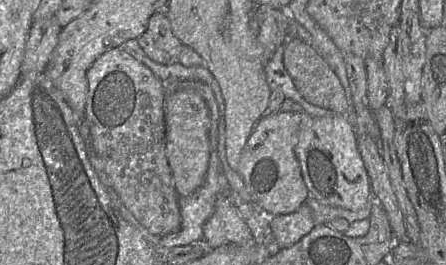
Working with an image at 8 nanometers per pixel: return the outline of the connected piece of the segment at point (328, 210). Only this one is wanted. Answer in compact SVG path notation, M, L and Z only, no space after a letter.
M372 194L365 207L356 211L345 209L342 207L322 204L318 200L310 196L306 199L305 203L307 203L307 205L312 210L315 225L323 225L329 223L331 220L338 218L346 219L349 224L355 221L368 219L375 202L377 202L377 199Z

